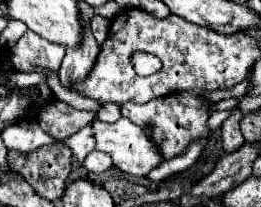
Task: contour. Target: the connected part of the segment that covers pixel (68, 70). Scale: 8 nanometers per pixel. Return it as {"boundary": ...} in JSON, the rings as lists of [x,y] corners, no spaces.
{"boundary":[[[87,27],[87,33],[83,37],[83,45],[79,49],[65,49],[63,65],[59,67],[59,79],[61,85],[69,85],[73,79],[83,81],[83,77],[89,75],[99,53],[99,45],[91,33],[91,27]]]}

